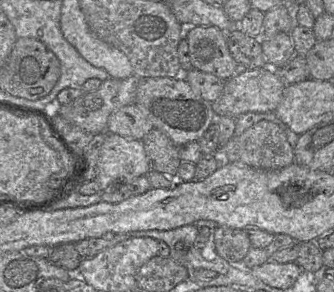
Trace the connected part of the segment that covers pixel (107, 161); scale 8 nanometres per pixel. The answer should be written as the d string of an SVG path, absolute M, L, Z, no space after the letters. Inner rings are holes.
M108 134L101 146L95 181L100 191L122 186L150 171L148 157L142 140L128 139L118 134Z

